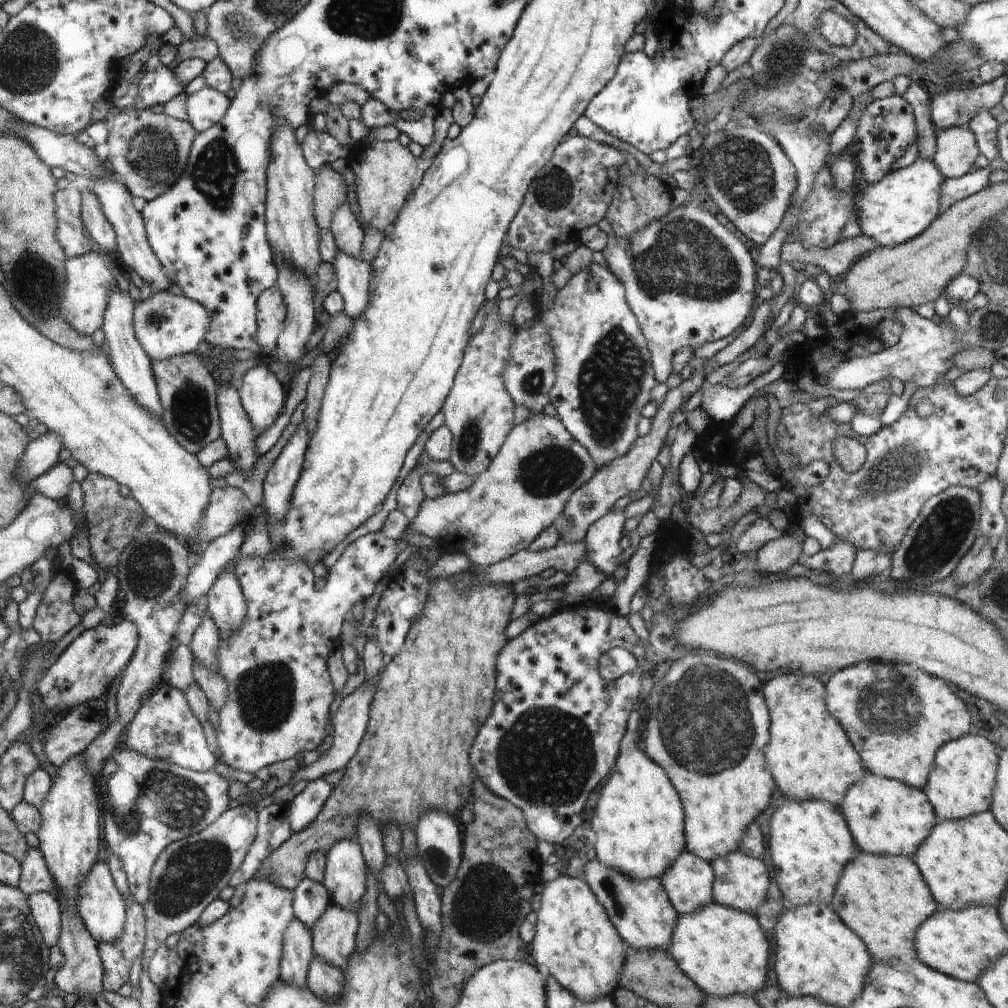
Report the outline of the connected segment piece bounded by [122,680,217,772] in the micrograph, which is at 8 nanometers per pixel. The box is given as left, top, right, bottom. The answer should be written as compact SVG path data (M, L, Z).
M164 680L146 698L126 727L123 746L170 764L196 772L210 770L217 765L204 737L201 722L192 712L185 694Z

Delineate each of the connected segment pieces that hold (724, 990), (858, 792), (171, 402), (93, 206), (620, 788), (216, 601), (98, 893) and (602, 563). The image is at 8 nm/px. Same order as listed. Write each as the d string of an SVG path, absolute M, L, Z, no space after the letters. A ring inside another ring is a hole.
M716 902L695 913L679 915L668 952L689 980L712 998L762 990L773 958L773 948L754 914Z
M868 772L859 783L852 785L845 792L840 809L860 851L875 855L902 855L912 860L916 849L928 838L929 832L938 822L937 814L923 790L904 784L896 779L876 776Z
M198 352L169 356L167 359L152 359L150 368L165 410L167 431L189 453L195 455L221 437L217 382Z
M87 187L82 192L82 201L83 226L87 227L91 238L98 244L101 252L111 254L117 245L115 230L104 214L99 196Z
M638 748L628 755L621 754L612 776L603 784L594 816L588 826L596 833L596 857L605 865L618 869L637 881L658 879L675 863L685 848L685 812L678 792L666 772Z
M224 571L207 592L207 612L222 635L230 637L247 621L247 604L234 572Z
M97 861L88 876L84 878L83 883L77 888L75 910L81 916L84 926L96 943L98 941L100 943L112 943L123 934L127 920L127 908L124 908L122 896L120 896L118 888L112 880L112 874L104 862Z
M611 510L602 518L594 521L585 536L585 559L602 574L618 580L627 572L626 564L630 549L622 529L624 528L624 510Z

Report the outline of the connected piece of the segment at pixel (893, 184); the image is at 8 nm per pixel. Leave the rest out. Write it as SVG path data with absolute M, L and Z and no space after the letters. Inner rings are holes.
M917 157L911 166L890 171L877 183L862 181L853 196L861 234L888 248L918 236L940 214L940 189L944 179L933 161Z

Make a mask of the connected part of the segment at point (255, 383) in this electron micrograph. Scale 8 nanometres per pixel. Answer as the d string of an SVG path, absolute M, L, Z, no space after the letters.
M266 362L253 366L237 386L241 405L260 438L282 412L286 392Z

